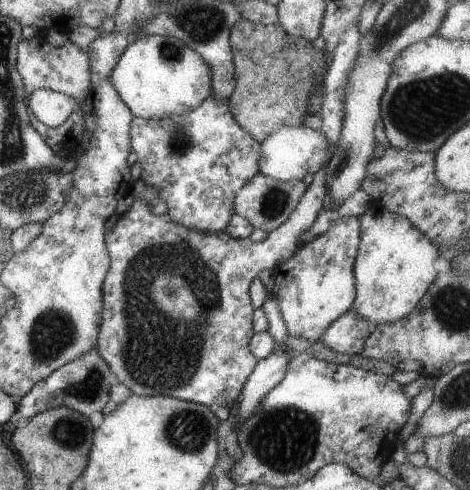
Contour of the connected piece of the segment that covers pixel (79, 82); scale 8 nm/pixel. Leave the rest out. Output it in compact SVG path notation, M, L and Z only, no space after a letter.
M43 36L21 39L18 44L17 68L24 82L24 89L29 96L35 89L49 89L60 92L74 99L85 99L90 90L90 60L88 53L67 41L65 46L55 48L45 41Z

